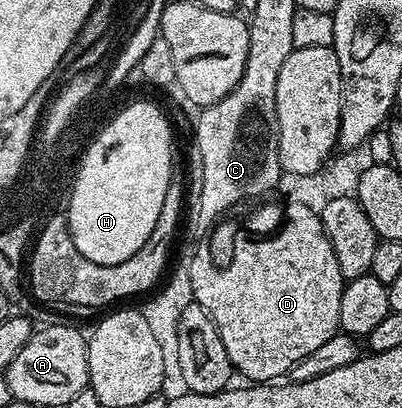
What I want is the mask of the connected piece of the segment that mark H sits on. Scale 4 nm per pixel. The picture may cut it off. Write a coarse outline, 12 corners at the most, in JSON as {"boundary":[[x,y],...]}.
{"boundary":[[147,103],[79,167],[71,237],[91,263],[155,231],[175,158]]}

